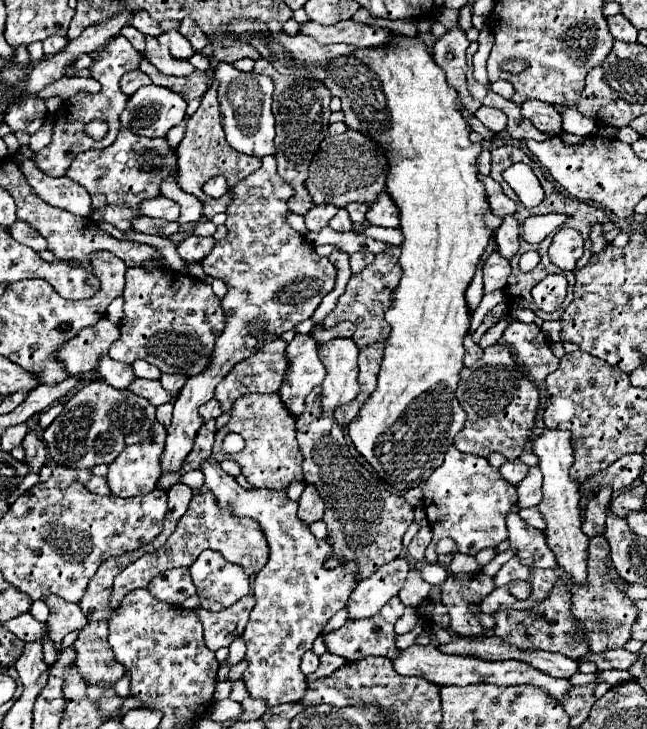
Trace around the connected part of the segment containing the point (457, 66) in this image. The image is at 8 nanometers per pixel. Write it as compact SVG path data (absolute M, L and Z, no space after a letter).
M460 25L452 27L446 31L446 35L442 35L440 39L436 39L434 49L432 49L432 59L434 63L446 73L446 81L458 91L462 103L468 107L470 113L476 113L476 109L480 107L480 101L474 99L468 91L466 85L466 49L468 49L470 41L466 39L466 33L462 31Z

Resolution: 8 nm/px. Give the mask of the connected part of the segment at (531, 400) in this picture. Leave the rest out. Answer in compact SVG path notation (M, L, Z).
M502 343L486 347L482 359L478 359L472 367L464 367L460 371L456 399L466 411L466 423L454 437L458 451L480 457L488 457L498 451L508 461L518 459L526 451L526 443L532 439L532 429L536 427L540 391L516 367L510 347Z

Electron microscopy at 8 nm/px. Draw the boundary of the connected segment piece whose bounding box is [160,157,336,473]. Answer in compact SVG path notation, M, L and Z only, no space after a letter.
M264 157L261 161L262 167L256 173L230 189L232 203L226 209L228 219L224 223L228 235L218 241L212 255L202 261L204 273L222 279L228 287L228 293L220 301L226 313L226 325L216 339L210 365L202 373L188 377L174 403L172 425L168 427L166 447L160 455L162 473L176 473L184 465L194 447L196 433L202 427L198 407L214 397L214 387L230 369L252 357L262 345L278 339L284 331L310 319L322 297L330 293L336 283L336 267L326 257L320 257L304 235L286 223L290 213L288 199L294 195L294 189L276 173L276 159Z

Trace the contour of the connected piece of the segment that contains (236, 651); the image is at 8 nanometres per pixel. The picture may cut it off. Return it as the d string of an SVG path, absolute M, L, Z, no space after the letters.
M238 637L238 639L230 645L230 655L228 655L228 659L224 661L224 665L226 665L226 667L232 667L232 665L238 665L242 659L244 659L244 641L242 641L242 637Z

